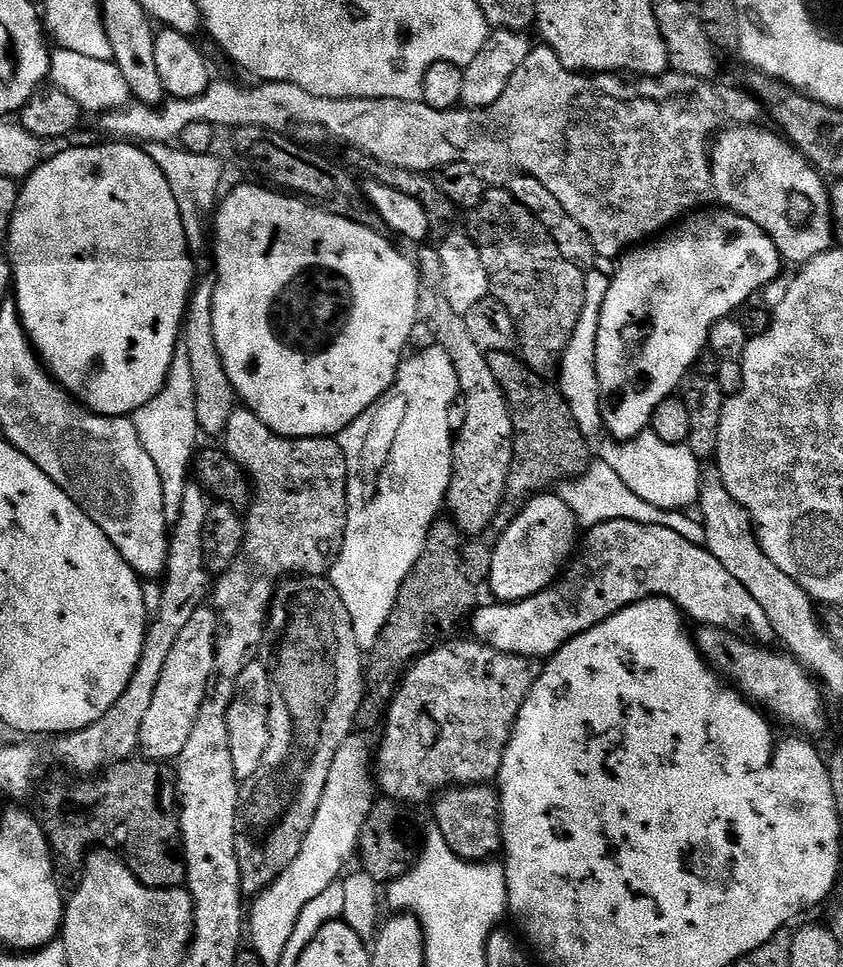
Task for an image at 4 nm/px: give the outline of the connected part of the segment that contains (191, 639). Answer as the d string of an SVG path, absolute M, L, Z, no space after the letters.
M208 606L196 608L187 626L182 626L182 634L178 634L170 650L170 658L166 658L166 666L162 666L162 678L158 678L150 710L146 710L146 718L142 718L139 747L142 752L144 748L143 755L147 759L175 761L186 746L186 738L190 738L190 730L194 730L194 722L208 694L208 682L212 678L216 657L217 635L216 614Z

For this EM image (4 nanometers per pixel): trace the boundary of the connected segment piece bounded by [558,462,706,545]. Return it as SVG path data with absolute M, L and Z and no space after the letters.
M603 462L593 463L583 476L561 483L559 488L560 500L566 506L570 506L577 521L629 520L643 524L657 524L674 530L674 534L682 534L682 538L690 542L706 545L706 530L699 519L691 520L683 511L667 512L658 506L650 506L650 502L642 502L642 498L638 498L638 494L634 494L634 490L630 490L630 486L626 486L626 482L622 482L622 478L618 478L618 474L614 474L614 470L610 470L610 466L606 466Z

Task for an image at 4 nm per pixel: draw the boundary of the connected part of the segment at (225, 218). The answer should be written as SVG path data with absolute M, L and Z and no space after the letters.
M248 182L236 188L220 204L216 212L216 276L214 275L214 342L222 358L222 366L230 378L232 388L248 408L277 436L310 438L311 436L339 437L363 412L384 397L402 371L400 355L409 347L410 330L418 322L418 270L387 240L387 235L361 224L355 224L333 212L325 212L299 198L281 194L268 186Z

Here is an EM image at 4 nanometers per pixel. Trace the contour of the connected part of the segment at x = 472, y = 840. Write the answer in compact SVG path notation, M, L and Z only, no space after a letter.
M466 784L445 788L435 797L435 831L446 838L450 850L456 856L473 862L488 862L502 852L502 829L500 826L500 798L495 787L487 784Z

